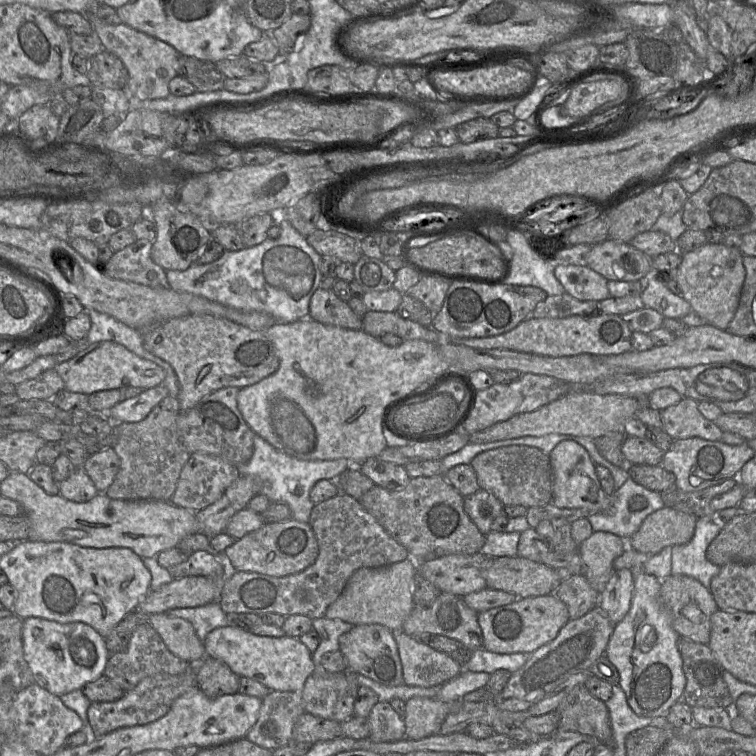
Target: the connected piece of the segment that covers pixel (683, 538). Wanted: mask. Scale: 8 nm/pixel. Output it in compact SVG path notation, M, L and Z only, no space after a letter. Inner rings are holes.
M663 507L649 514L627 540L627 545L644 556L656 554L665 547L688 543L694 535L697 517Z

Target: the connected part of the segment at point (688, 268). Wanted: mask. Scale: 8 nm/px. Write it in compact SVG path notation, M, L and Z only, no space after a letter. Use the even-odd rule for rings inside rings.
M706 243L703 246L682 253L682 261L674 272L681 287L682 297L690 304L700 321L718 329L727 330L739 305L745 281L743 254L723 243Z

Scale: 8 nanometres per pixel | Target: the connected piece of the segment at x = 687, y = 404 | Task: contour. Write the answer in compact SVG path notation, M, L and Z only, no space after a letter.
M691 398L682 400L660 411L662 427L673 440L693 437L721 441L723 431L706 419L698 409L698 402Z

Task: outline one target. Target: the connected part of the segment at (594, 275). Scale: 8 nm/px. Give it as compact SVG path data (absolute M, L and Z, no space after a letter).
M558 264L554 274L565 292L580 301L602 301L611 297L608 280L588 266Z

